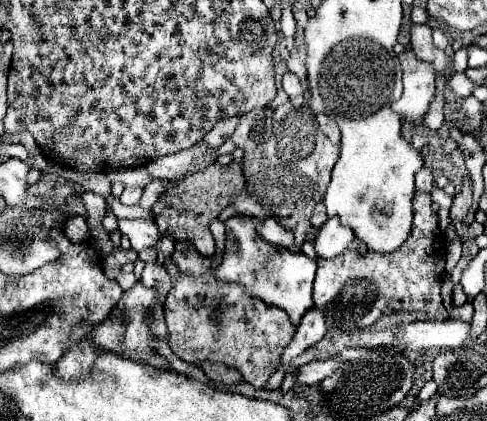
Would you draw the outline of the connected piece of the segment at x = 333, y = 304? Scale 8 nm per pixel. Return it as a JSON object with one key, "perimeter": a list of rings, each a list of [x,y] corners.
{"perimeter":[[[415,193],[413,197],[413,229],[407,241],[393,253],[375,253],[367,251],[361,255],[357,249],[347,249],[333,259],[317,259],[317,275],[313,283],[313,301],[319,311],[323,311],[335,327],[341,329],[363,329],[373,325],[381,315],[397,311],[415,311],[423,313],[427,319],[445,321],[449,317],[441,301],[441,279],[445,275],[445,253],[447,241],[443,231],[437,225],[437,213],[431,209],[431,195]]]}

